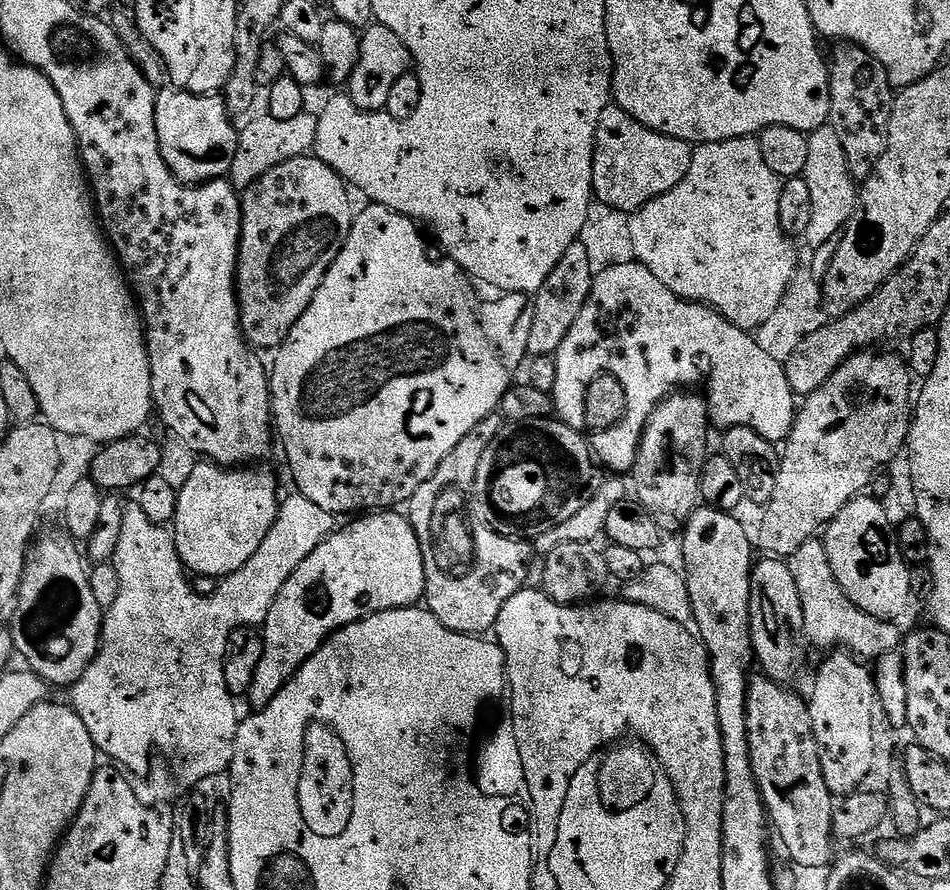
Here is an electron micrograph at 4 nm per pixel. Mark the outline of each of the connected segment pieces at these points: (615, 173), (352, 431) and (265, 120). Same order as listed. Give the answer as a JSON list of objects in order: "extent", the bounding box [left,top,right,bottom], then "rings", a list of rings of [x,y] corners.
[{"extent":[592,106,693,214],"rings":[[[609,106],[602,110],[596,131],[592,179],[595,199],[601,200],[606,206],[614,206],[614,210],[629,214],[636,212],[646,206],[646,202],[674,190],[674,186],[686,178],[693,151],[693,145],[685,140],[658,134],[630,118],[626,110]]]},{"extent":[270,203,532,514],"rings":[[[369,203],[367,207],[355,213],[352,229],[338,258],[334,258],[330,270],[322,278],[310,306],[306,306],[306,314],[298,318],[275,353],[276,361],[270,364],[274,432],[279,443],[280,440],[284,443],[284,456],[288,459],[288,468],[296,483],[295,491],[310,498],[314,506],[322,506],[322,510],[333,514],[371,514],[377,510],[396,510],[407,505],[418,486],[422,486],[422,482],[438,470],[442,458],[446,458],[446,454],[450,454],[450,450],[454,450],[454,446],[458,446],[458,442],[462,442],[462,438],[466,438],[478,422],[493,415],[504,395],[514,387],[516,371],[520,363],[522,368],[528,356],[526,342],[530,338],[532,321],[532,302],[525,293],[510,292],[501,295],[498,298],[501,300],[479,300],[468,273],[463,272],[453,260],[440,258],[436,261],[428,257],[417,221],[381,204]]]},{"extent":[229,111,318,192],"rings":[[[304,111],[295,118],[278,119],[267,114],[249,119],[244,128],[239,131],[237,153],[234,154],[233,163],[229,172],[229,181],[239,192],[249,188],[262,174],[274,166],[281,165],[290,158],[307,155],[316,145],[318,122],[317,115],[311,111]]]}]

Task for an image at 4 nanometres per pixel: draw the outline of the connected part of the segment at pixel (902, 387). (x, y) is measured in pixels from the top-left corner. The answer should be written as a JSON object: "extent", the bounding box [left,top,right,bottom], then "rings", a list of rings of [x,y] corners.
{"extent":[758,350,914,558],"rings":[[[865,350],[856,353],[846,362],[842,362],[842,366],[838,366],[838,370],[834,370],[834,374],[830,374],[830,378],[826,378],[826,382],[818,390],[814,390],[814,394],[810,394],[799,405],[796,421],[790,430],[788,439],[783,441],[782,455],[780,458],[780,469],[778,470],[778,486],[774,486],[774,494],[770,498],[770,502],[763,509],[764,517],[760,520],[760,544],[758,540],[758,548],[761,553],[767,554],[772,558],[791,558],[798,550],[798,546],[802,546],[806,541],[813,539],[821,530],[827,528],[828,523],[840,513],[857,496],[861,495],[867,489],[876,476],[883,473],[889,467],[893,460],[905,451],[908,443],[908,432],[912,429],[912,418],[914,415],[914,388],[912,392],[912,383],[914,377],[905,361],[900,360],[896,356],[891,356],[888,352],[880,352],[884,350]]]}

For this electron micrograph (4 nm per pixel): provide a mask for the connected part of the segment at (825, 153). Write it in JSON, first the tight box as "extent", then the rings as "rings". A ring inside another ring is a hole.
{"extent":[803,126,858,249],"rings":[[[831,126],[819,128],[808,136],[806,150],[806,170],[803,177],[806,186],[810,186],[812,199],[812,215],[810,227],[803,239],[809,244],[809,249],[822,246],[822,242],[830,242],[841,235],[842,229],[848,225],[852,211],[858,203],[858,184],[848,173],[846,154],[842,151],[842,142],[838,142],[838,134],[834,134]]]}

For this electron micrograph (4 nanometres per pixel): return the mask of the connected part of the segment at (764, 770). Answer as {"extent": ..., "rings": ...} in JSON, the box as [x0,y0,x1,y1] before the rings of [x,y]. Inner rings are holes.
{"extent":[746,674,834,867],"rings":[[[763,674],[753,675],[748,682],[746,694],[746,730],[748,731],[748,753],[752,763],[752,777],[760,787],[760,796],[764,799],[764,811],[767,819],[776,827],[784,848],[793,865],[808,867],[829,867],[833,863],[832,854],[832,810],[834,797],[826,786],[822,774],[822,762],[818,742],[814,738],[814,726],[810,718],[808,700],[798,693],[791,692],[783,683],[771,680]]]}

